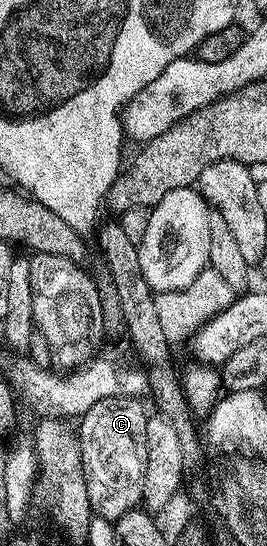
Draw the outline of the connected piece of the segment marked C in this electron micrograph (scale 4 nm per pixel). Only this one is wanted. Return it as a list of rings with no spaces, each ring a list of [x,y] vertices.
[[[128,395],[102,398],[102,402],[94,402],[78,420],[82,470],[90,506],[95,515],[113,522],[141,507],[146,482],[146,422],[150,412],[144,409],[142,401]]]

